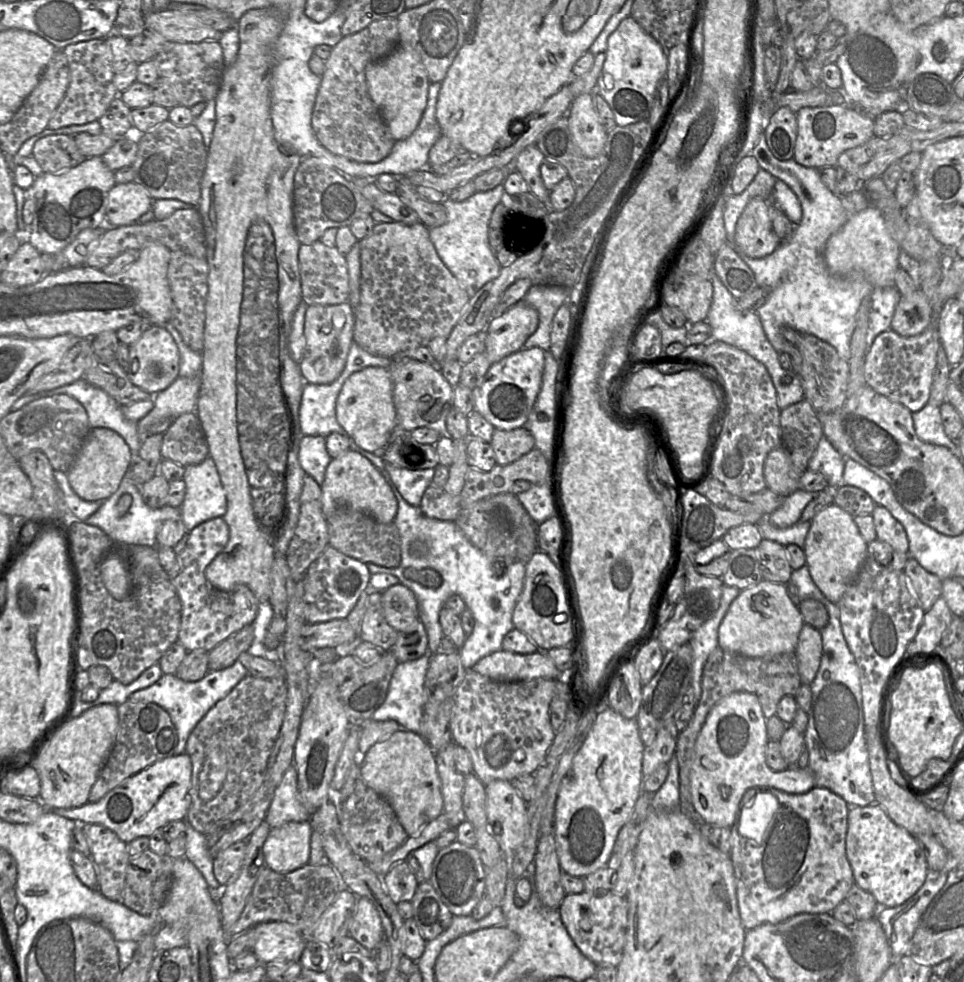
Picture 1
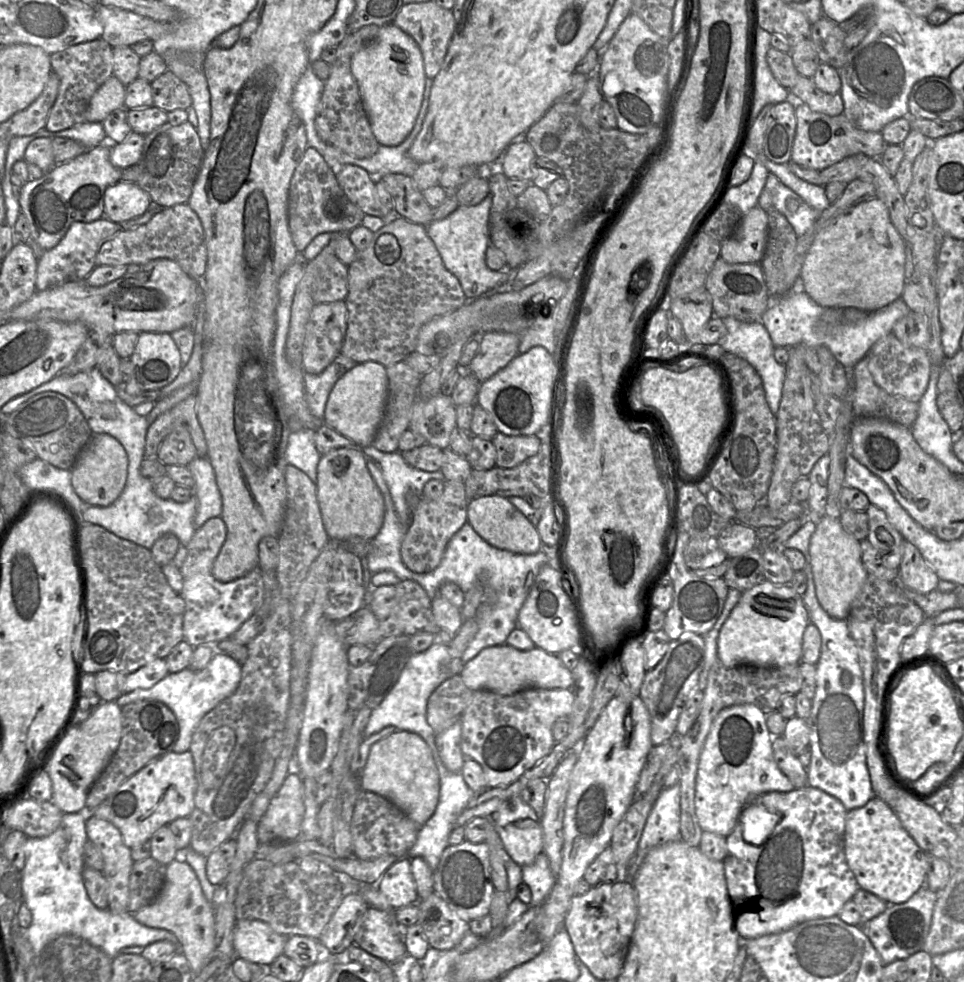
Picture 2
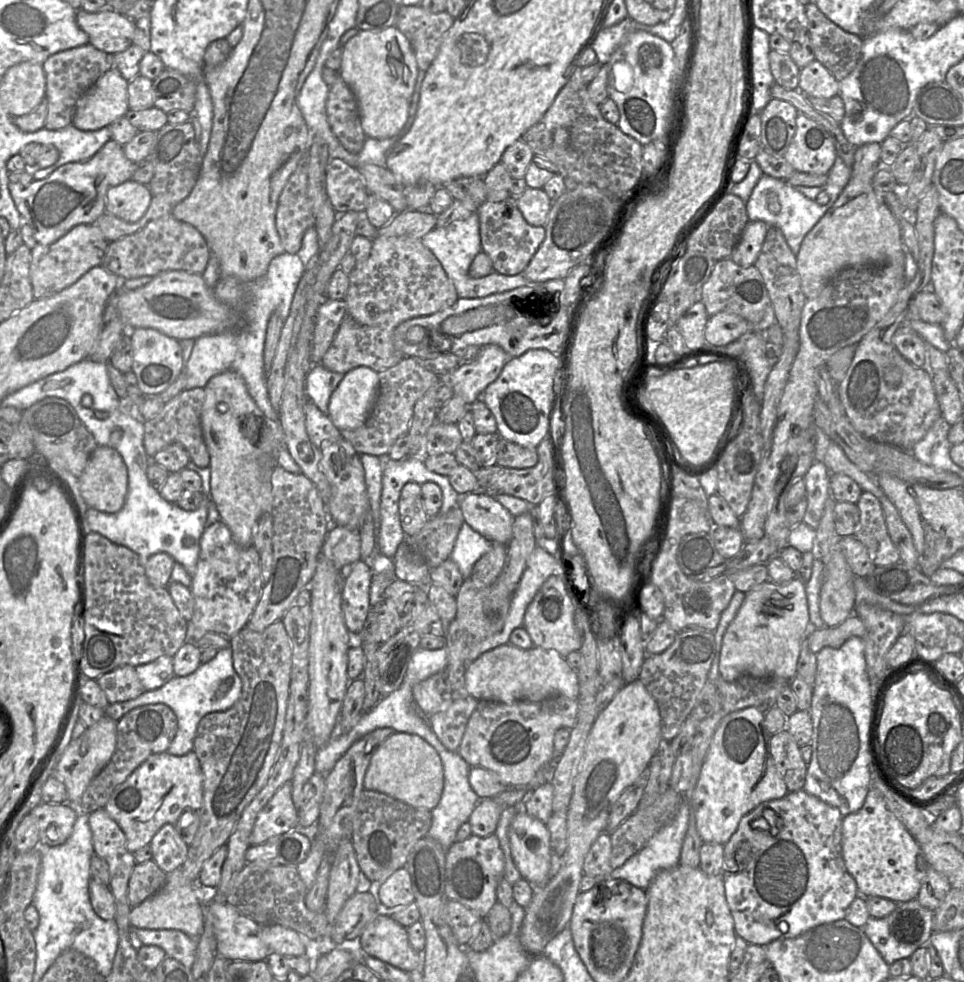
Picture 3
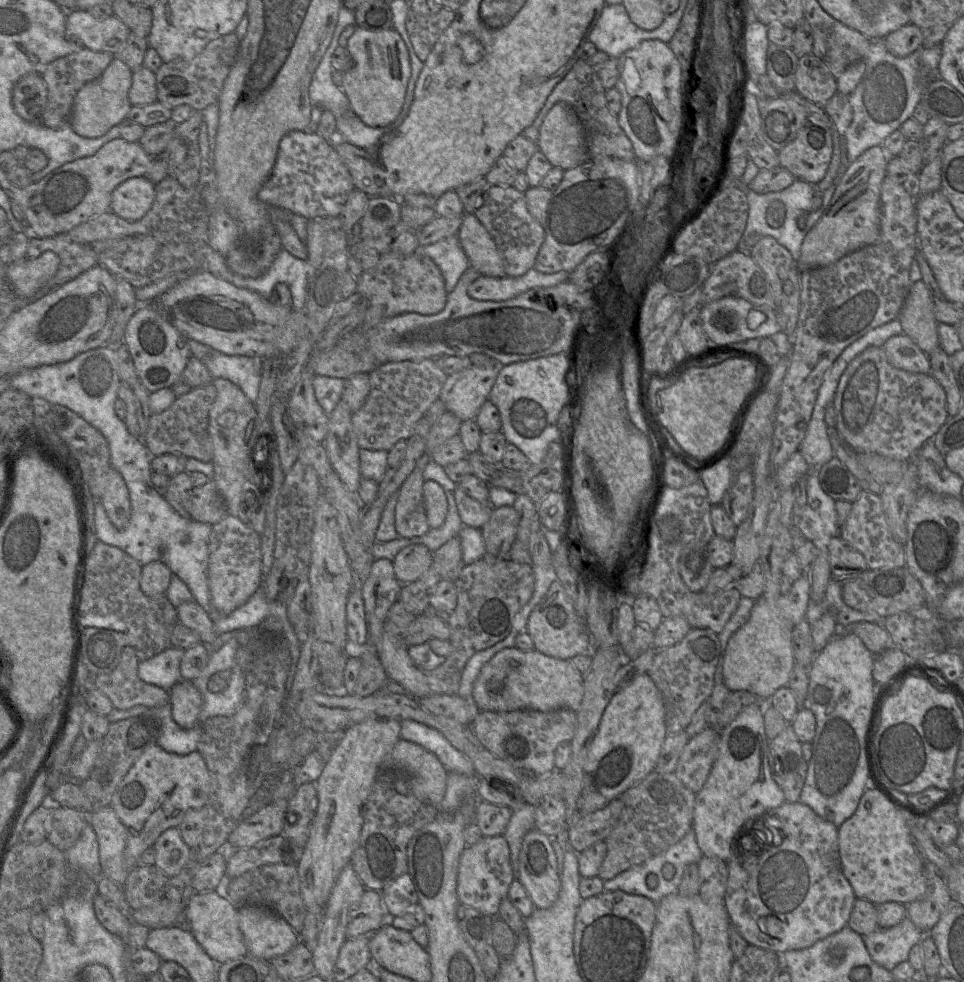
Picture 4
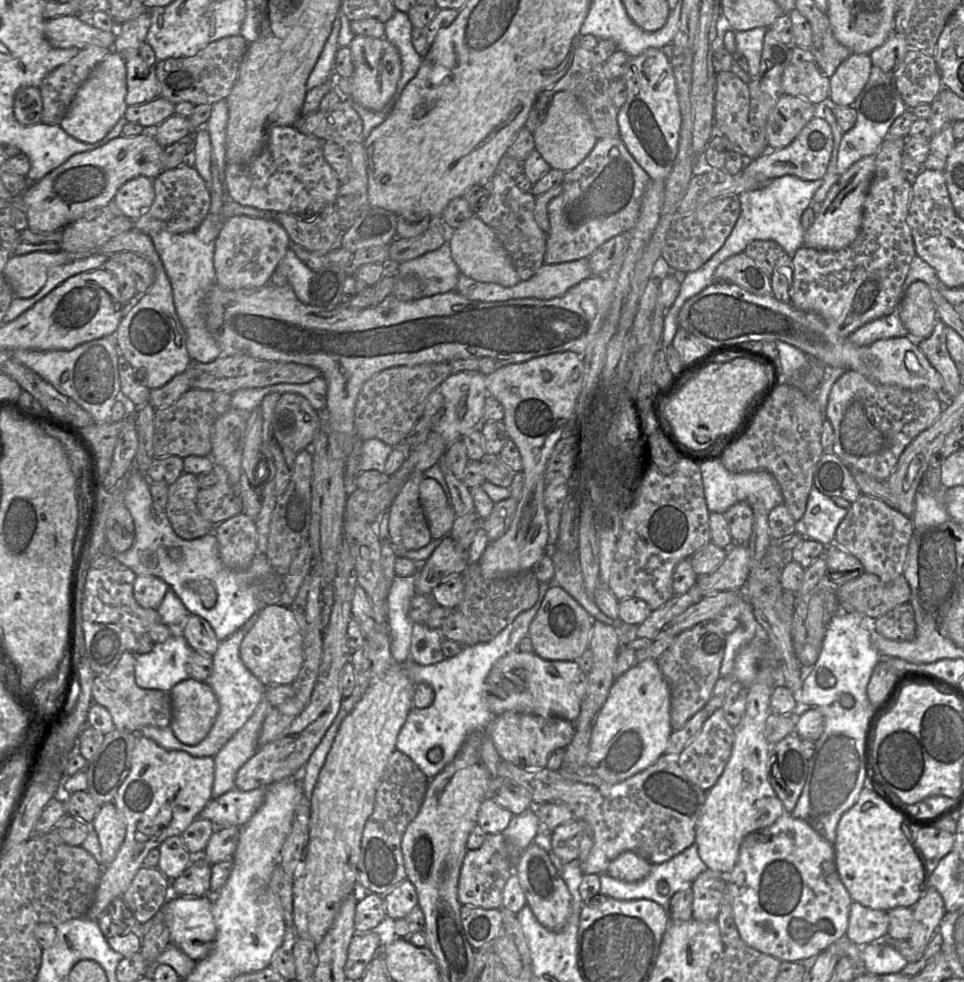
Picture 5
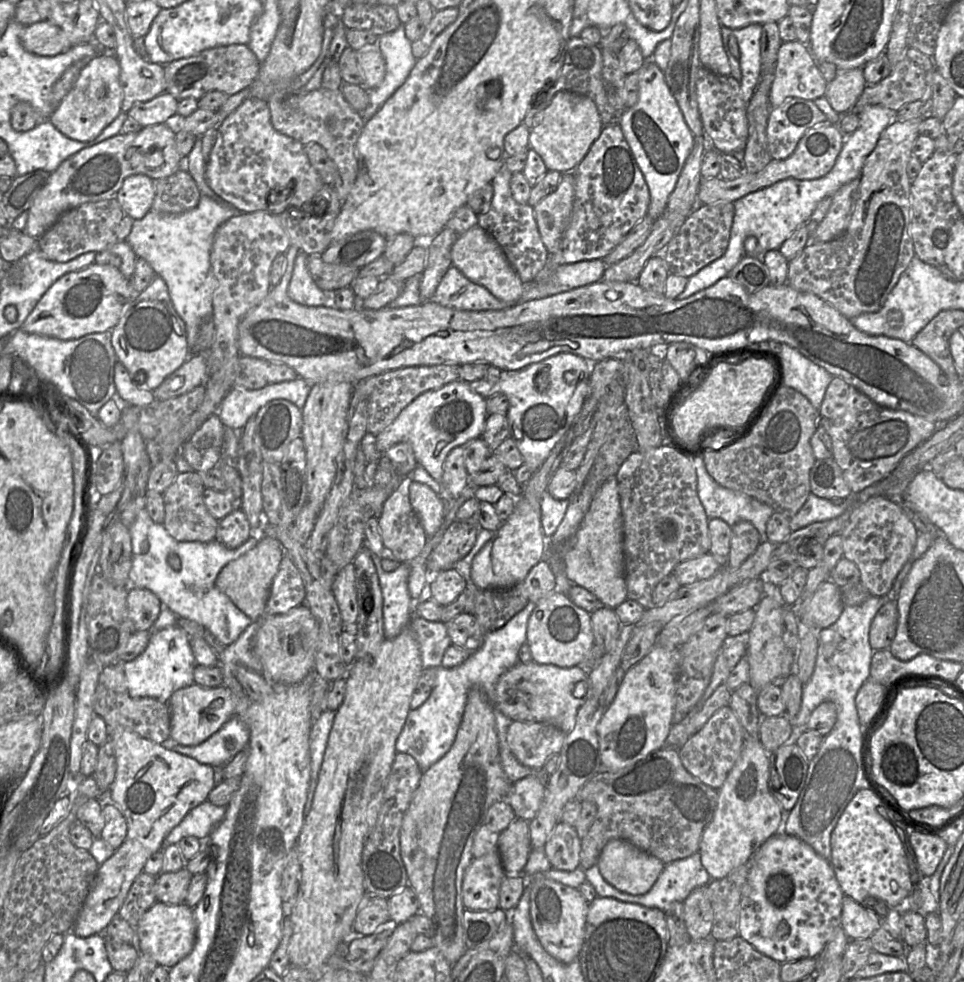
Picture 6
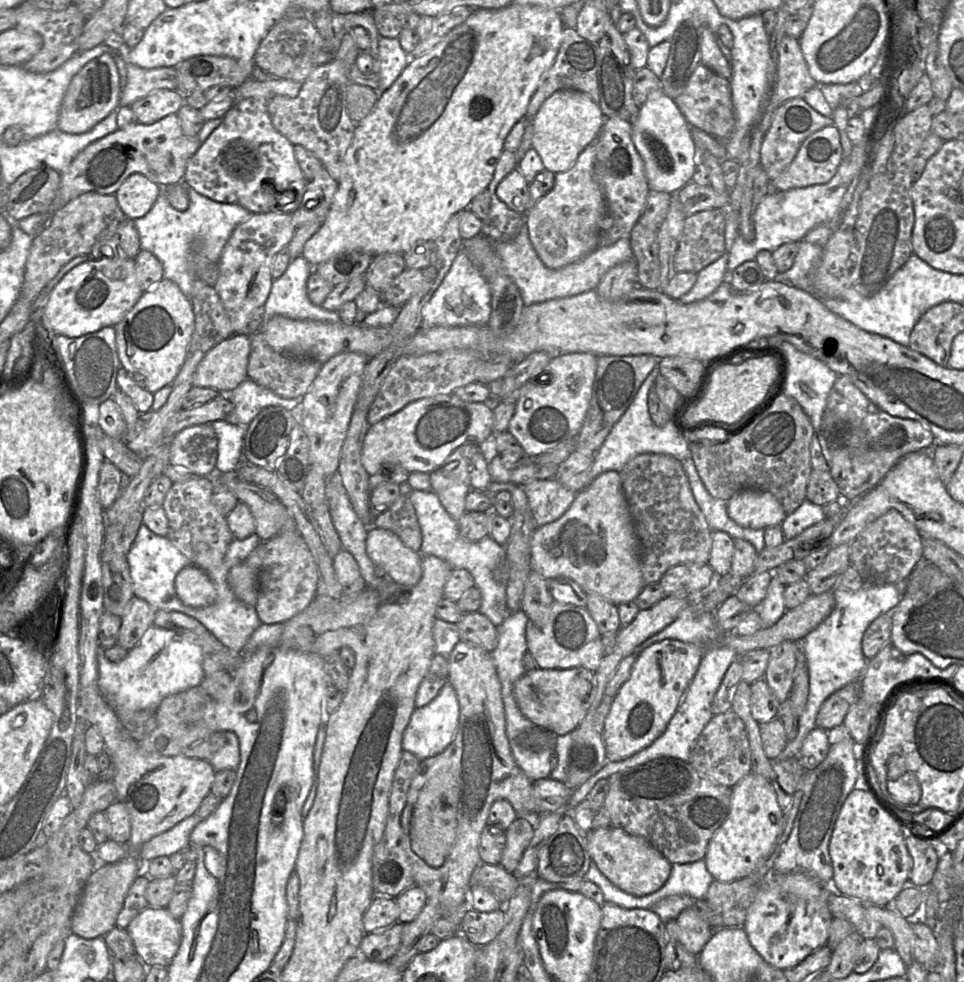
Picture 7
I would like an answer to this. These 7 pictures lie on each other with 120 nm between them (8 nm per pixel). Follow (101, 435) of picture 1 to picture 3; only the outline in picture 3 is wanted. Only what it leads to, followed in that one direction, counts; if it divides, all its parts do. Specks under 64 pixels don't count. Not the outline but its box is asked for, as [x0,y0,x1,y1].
[78,446,128,514]

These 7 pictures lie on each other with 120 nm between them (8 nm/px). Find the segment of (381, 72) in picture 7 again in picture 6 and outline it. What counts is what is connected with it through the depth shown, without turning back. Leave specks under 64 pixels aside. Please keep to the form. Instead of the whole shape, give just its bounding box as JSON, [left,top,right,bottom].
[360,25,417,121]

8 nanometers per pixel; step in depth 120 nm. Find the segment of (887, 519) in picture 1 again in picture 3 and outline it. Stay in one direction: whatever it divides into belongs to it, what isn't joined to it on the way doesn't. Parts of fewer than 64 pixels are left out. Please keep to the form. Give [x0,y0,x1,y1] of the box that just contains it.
[853,491,900,566]

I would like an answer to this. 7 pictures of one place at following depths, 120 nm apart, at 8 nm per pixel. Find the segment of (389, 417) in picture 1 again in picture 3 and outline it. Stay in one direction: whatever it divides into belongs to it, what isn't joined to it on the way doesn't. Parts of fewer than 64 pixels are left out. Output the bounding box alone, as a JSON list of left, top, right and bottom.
[328,367,379,430]

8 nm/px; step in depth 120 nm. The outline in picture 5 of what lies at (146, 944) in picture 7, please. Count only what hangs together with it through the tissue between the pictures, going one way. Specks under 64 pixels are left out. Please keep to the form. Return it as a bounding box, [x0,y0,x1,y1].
[161,896,217,962]

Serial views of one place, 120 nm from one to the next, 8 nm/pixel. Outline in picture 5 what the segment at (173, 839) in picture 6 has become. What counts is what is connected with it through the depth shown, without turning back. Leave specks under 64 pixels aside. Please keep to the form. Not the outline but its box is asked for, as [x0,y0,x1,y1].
[199,787,267,828]

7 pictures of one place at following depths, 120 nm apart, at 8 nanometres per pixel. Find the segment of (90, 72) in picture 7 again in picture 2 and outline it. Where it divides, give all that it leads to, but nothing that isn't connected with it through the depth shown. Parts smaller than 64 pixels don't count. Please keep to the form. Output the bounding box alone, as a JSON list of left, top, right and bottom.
[85,75,126,122]

